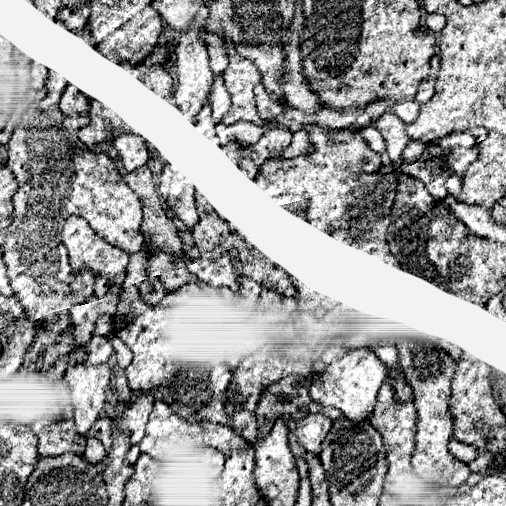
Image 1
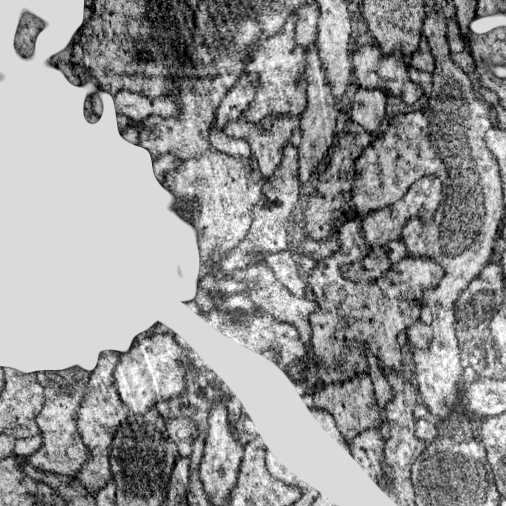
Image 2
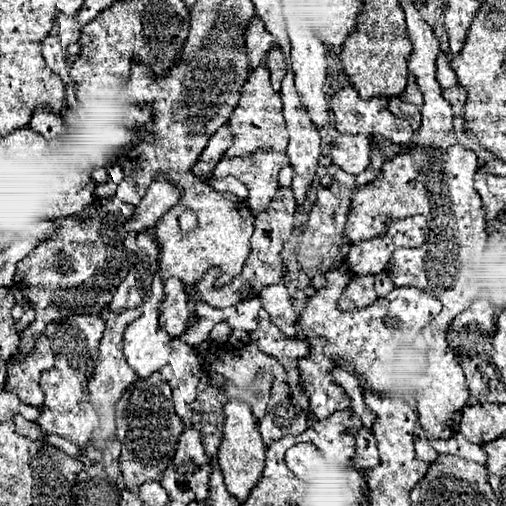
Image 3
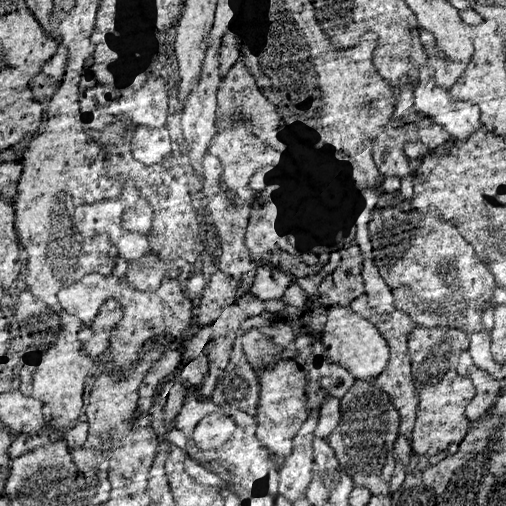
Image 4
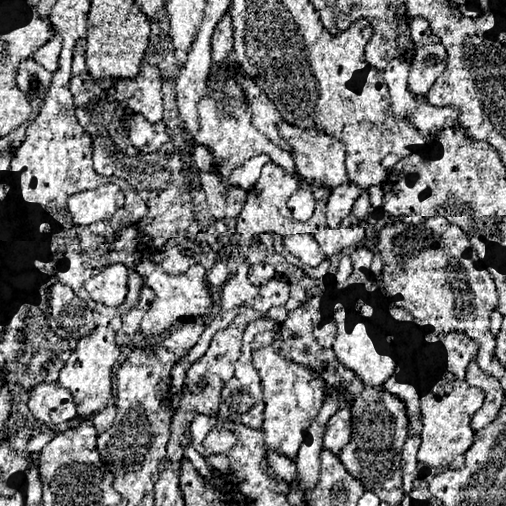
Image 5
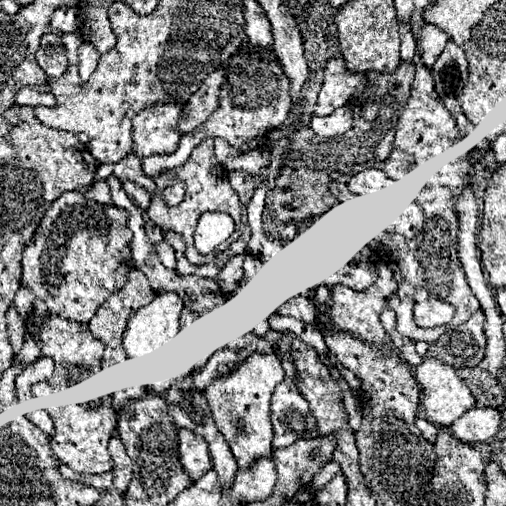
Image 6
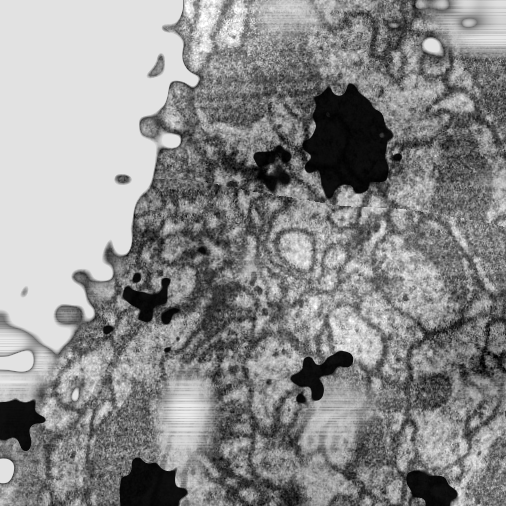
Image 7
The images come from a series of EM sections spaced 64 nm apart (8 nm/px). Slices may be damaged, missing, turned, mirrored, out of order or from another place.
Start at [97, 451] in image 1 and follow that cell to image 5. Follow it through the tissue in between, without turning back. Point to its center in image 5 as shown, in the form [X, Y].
[105, 419]

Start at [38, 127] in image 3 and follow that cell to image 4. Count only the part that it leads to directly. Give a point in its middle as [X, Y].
[461, 119]

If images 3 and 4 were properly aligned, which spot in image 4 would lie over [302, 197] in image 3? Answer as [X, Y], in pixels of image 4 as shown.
[198, 187]

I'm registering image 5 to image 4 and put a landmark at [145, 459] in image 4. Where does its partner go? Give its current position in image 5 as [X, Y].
[152, 469]

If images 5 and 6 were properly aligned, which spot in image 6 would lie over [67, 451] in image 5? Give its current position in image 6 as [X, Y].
[463, 464]

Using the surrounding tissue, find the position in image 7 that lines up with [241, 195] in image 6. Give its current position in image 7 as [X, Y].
[266, 216]

